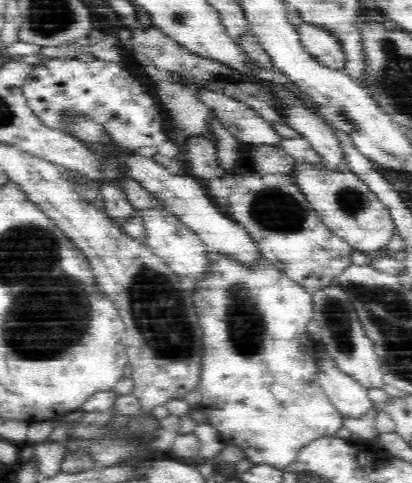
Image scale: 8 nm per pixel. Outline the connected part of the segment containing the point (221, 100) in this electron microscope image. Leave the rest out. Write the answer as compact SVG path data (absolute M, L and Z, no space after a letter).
M206 88L200 90L200 100L212 107L218 122L240 142L254 146L278 145L278 133L271 123L258 115L246 103L222 92L206 90Z

